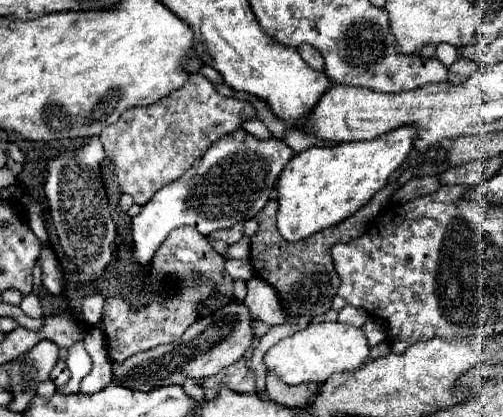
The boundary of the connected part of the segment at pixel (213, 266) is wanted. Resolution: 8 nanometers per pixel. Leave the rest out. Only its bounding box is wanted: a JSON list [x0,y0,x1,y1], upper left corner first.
[102,227,224,363]

